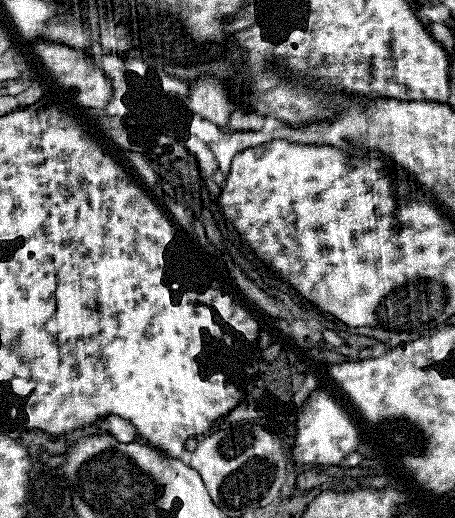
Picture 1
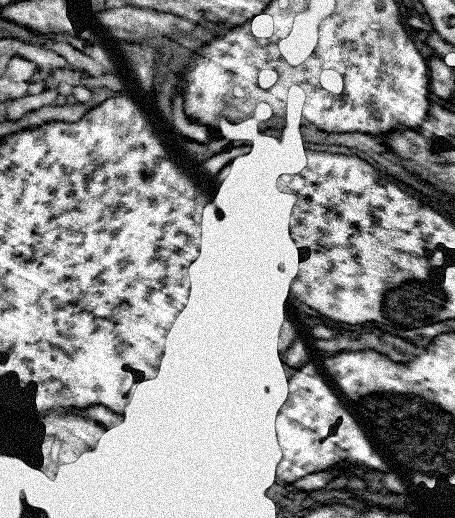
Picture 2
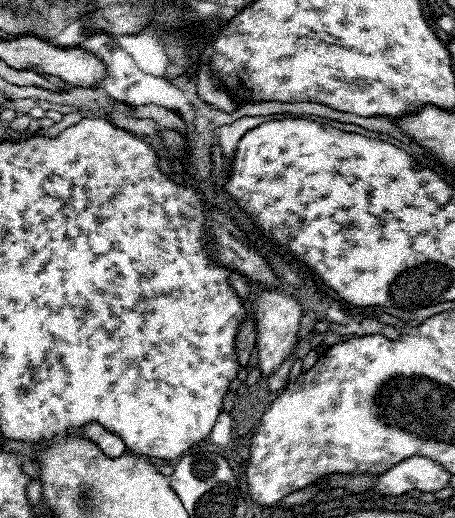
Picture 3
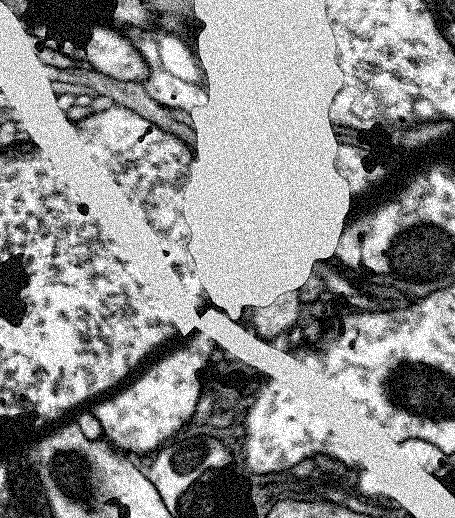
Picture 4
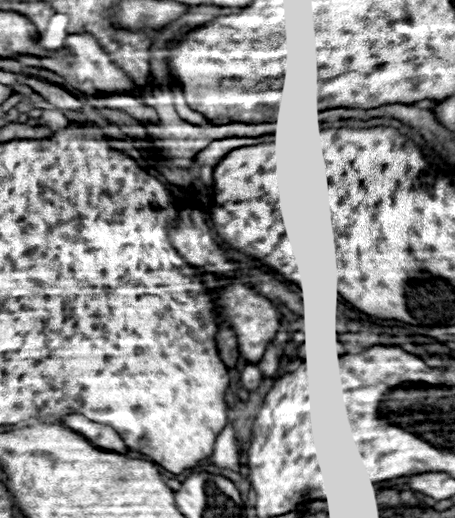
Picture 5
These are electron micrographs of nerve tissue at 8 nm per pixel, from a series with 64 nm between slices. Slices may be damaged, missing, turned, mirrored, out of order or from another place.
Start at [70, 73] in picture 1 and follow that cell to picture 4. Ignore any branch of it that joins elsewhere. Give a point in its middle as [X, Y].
[108, 52]

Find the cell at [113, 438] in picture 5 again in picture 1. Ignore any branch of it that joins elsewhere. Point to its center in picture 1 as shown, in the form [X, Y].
[111, 425]

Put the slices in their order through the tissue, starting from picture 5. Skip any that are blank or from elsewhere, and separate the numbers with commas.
5, 2, 3, 4, 1

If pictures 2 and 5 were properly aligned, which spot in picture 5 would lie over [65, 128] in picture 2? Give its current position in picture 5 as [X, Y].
[35, 141]

